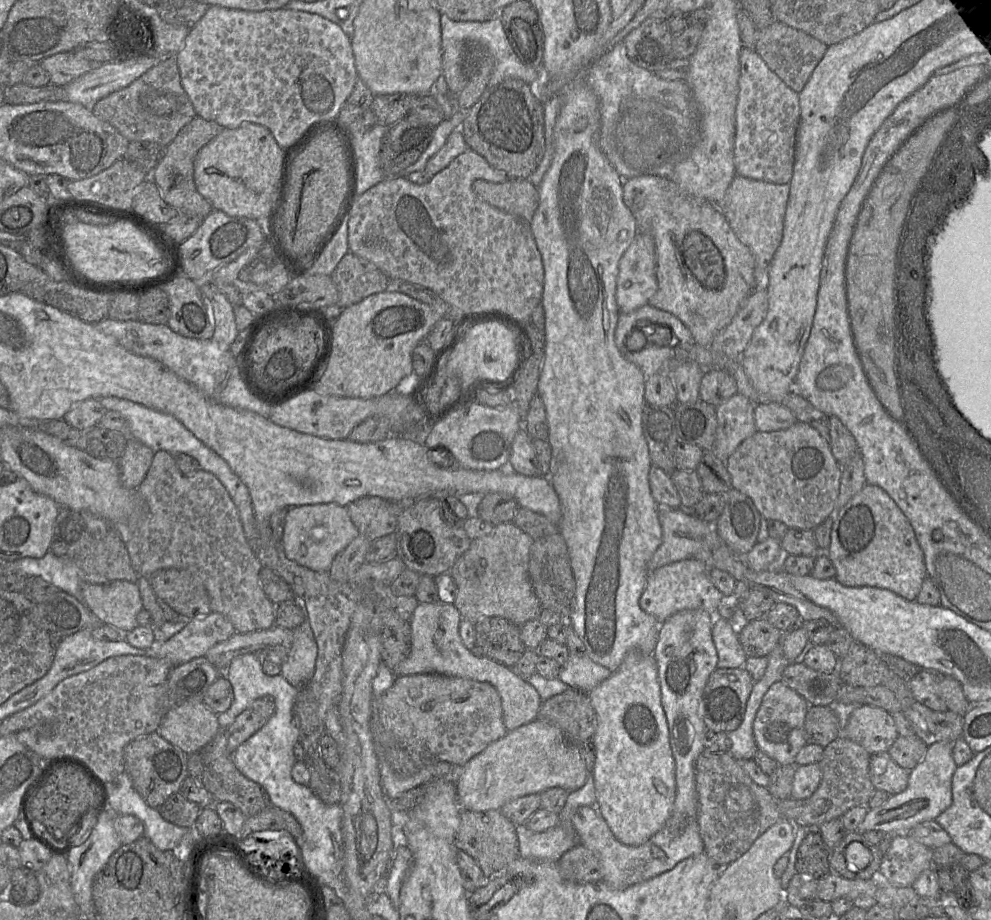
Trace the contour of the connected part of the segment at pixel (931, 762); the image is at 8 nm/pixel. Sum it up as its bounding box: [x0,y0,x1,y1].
[859,741,958,834]

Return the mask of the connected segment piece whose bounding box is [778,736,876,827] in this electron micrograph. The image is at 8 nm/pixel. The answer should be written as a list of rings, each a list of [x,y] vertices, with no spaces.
[[[840,736],[828,744],[818,762],[822,779],[817,790],[807,799],[788,798],[778,801],[781,815],[800,826],[820,826],[821,824],[842,817],[849,809],[865,806],[876,791],[870,779],[869,754],[860,744]]]

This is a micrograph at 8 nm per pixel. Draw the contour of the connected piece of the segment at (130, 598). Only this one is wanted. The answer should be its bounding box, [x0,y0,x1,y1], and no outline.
[81,580,143,632]

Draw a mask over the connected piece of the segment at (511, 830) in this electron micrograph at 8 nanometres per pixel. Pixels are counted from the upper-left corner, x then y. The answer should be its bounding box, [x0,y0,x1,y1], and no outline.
[455,810,520,878]

